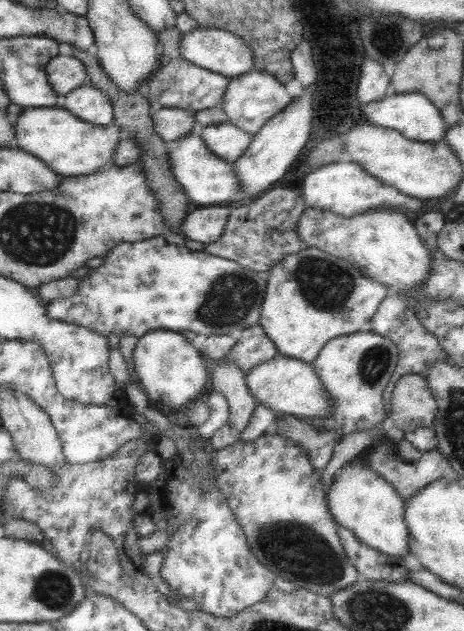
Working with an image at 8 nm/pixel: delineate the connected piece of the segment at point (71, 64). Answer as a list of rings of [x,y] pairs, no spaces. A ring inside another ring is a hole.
[[[56,56],[46,64],[46,74],[60,101],[75,88],[87,84],[86,66],[74,56]]]

